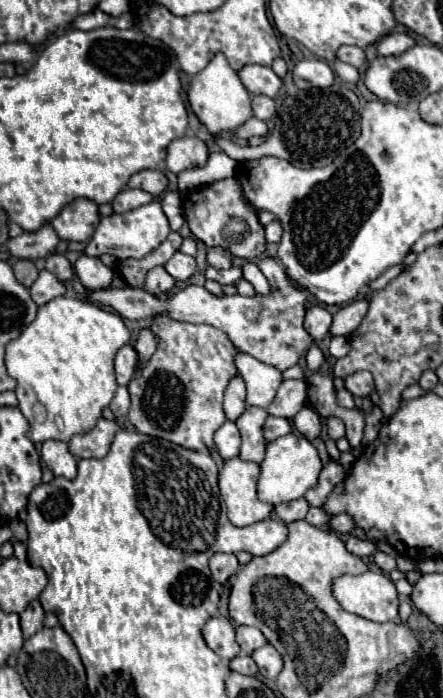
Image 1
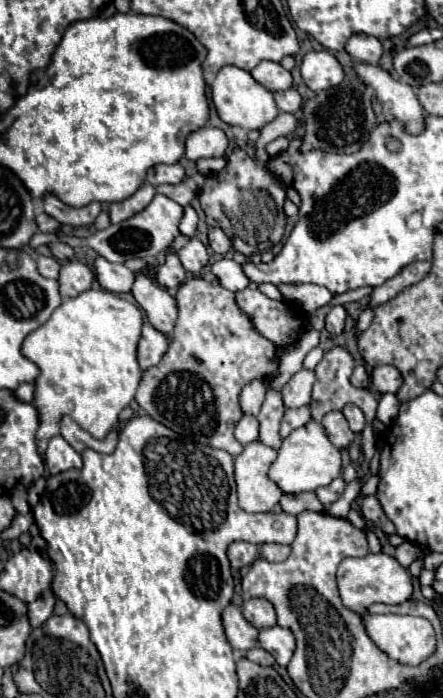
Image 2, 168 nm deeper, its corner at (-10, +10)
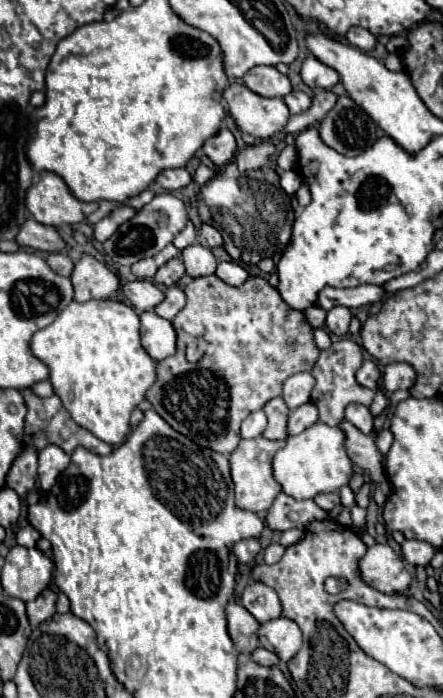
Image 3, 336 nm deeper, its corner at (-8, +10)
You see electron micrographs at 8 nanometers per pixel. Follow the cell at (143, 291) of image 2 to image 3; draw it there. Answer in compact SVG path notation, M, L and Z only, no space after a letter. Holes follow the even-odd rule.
M172 286L172 288L166 288L164 290L164 300L154 308L154 312L166 320L172 320L186 304L186 298L184 298L184 292L180 290L180 286Z

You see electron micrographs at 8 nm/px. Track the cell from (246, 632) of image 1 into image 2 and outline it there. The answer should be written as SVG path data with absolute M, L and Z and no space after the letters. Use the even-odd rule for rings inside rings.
M250 598L242 604L242 612L250 624L256 628L270 628L276 624L274 606L264 598Z

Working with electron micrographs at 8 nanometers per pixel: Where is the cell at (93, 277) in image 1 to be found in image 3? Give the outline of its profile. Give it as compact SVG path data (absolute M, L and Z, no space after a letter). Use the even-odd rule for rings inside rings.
M134 280L134 282L126 282L122 284L122 294L126 296L126 300L136 308L136 310L152 310L162 298L164 292L160 288L156 288L152 282L148 280Z

